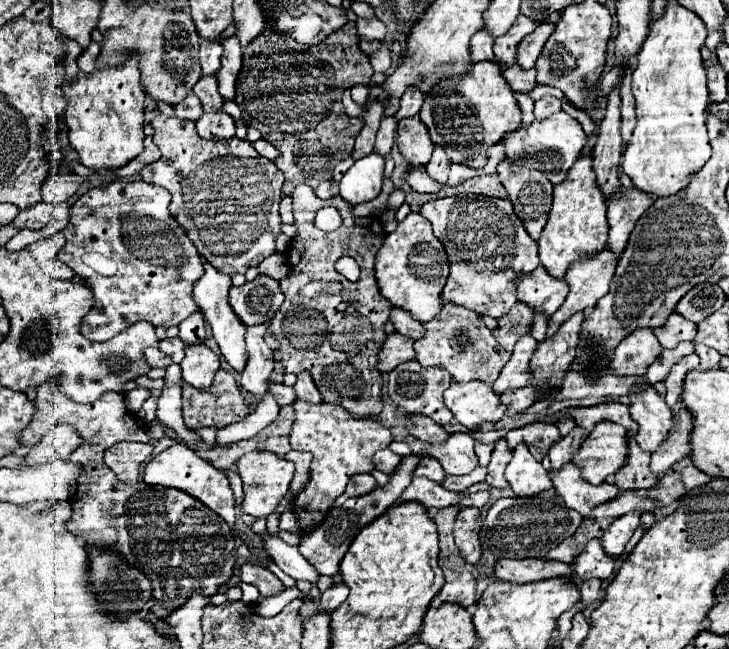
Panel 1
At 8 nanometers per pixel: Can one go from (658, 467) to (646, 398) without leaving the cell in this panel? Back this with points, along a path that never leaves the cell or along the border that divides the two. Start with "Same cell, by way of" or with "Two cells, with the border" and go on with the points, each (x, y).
Two cells, with the border (651, 454), (654, 454), (655, 450), (659, 450), (659, 446), (662, 446), (662, 443), (667, 439), (667, 434), (670, 434), (670, 431), (672, 429)

